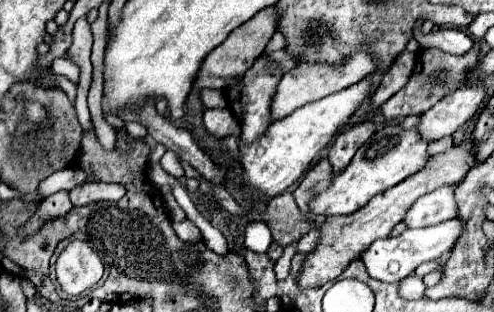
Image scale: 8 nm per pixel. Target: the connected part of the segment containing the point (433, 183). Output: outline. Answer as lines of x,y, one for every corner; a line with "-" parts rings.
472,144
452,146
444,154
438,154
434,158
430,158
422,170
412,174
412,178
408,178
406,182
400,182
400,186
392,186
390,190
386,190
382,194
376,194
364,208
356,210
354,214
326,218
328,222
324,222
324,226
318,230
320,232
318,244
306,256
306,260
302,262
300,272
296,274
296,282
298,282
300,290
318,288
318,286
324,286
330,280
336,280
342,274
342,270
352,260
358,260
362,256
362,252
368,250
368,246
374,240
390,236
394,224
402,222
402,218
404,218
408,206
412,206
412,202
416,202
420,196
424,196
428,192
434,192
440,186
458,184
472,166
474,166
474,146

